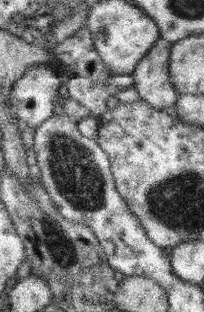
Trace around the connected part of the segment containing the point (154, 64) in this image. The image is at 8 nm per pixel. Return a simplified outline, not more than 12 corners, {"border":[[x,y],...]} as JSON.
{"border":[[156,42],[133,73],[148,105],[175,107],[170,73],[174,44]]}

